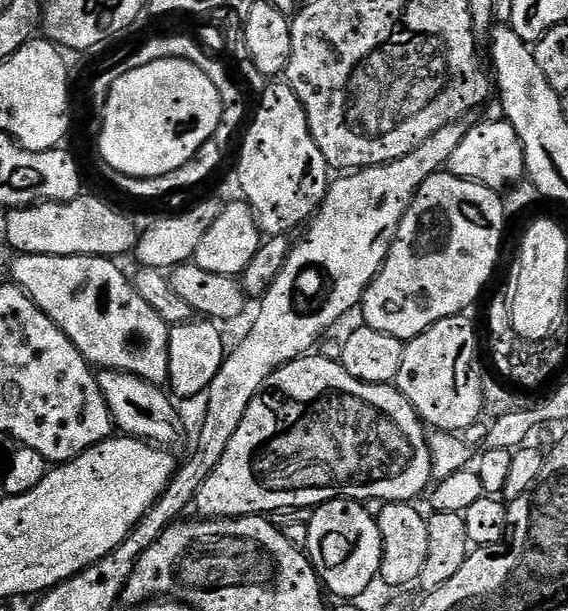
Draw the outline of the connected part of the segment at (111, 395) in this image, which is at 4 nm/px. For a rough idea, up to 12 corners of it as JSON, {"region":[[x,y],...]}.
{"region":[[103,369],[98,387],[125,436],[159,447],[177,439],[162,385]]}

